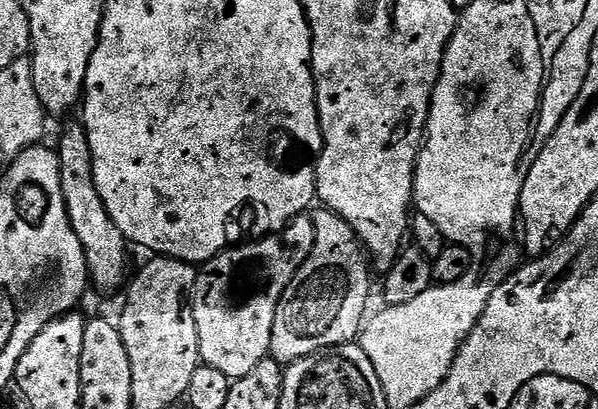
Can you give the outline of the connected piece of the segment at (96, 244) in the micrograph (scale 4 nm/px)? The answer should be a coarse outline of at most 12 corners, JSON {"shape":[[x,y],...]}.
{"shape":[[87,131],[60,134],[57,155],[67,217],[90,283],[113,290],[127,272],[117,230],[93,174]]}

